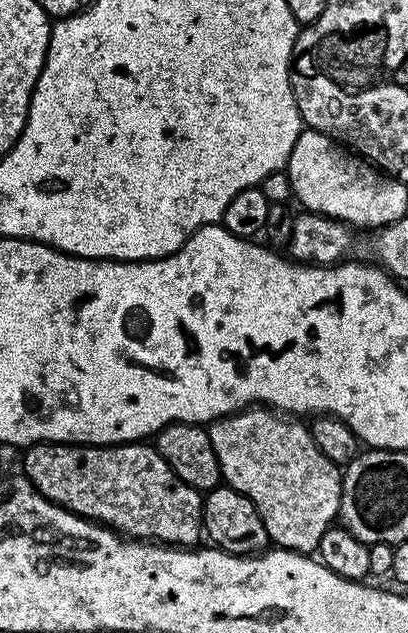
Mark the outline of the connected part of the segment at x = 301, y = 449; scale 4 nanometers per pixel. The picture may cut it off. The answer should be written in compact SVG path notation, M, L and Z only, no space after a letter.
M249 407L241 409L238 413L230 413L227 417L219 417L218 420L211 422L211 424L207 426L207 431L210 435L210 443L214 447L214 455L218 457L220 476L223 484L229 485L230 488L238 491L242 495L246 495L250 499L250 503L254 503L254 507L258 511L258 515L262 519L262 523L268 532L269 542L271 542L273 546L290 549L293 553L312 555L319 550L322 535L326 535L326 531L333 528L334 522L340 516L340 482L342 480L342 473L334 462L326 459L326 455L322 455L322 451L318 451L318 447L312 438L311 428L309 428L307 424L303 425L300 421L303 420L293 419L288 415L281 415L279 412L267 407Z

